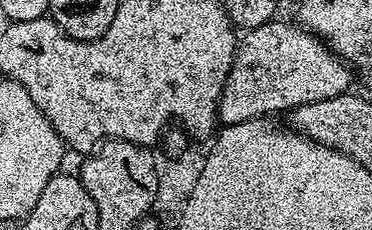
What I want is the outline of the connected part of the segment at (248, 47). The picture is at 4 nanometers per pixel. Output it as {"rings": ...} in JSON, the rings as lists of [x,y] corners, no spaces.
{"rings":[[[275,18],[249,29],[243,35],[246,37],[237,41],[234,61],[218,102],[218,119],[223,125],[278,114],[274,112],[286,114],[296,106],[336,98],[351,91],[350,65],[323,40],[294,24],[285,24],[281,18]]]}

